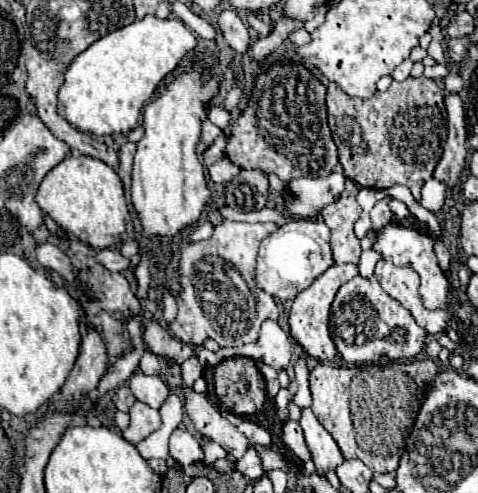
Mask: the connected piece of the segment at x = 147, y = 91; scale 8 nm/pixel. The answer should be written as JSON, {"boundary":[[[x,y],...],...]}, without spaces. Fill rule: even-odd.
{"boundary":[[[145,16],[143,20],[135,20],[133,24],[119,28],[101,40],[93,42],[87,50],[73,58],[69,68],[65,70],[65,82],[59,88],[59,114],[71,122],[77,130],[89,132],[93,136],[105,134],[127,134],[133,130],[141,118],[141,108],[153,98],[157,84],[177,68],[183,56],[191,54],[197,46],[193,32],[179,20],[167,18],[159,20],[157,16]]]}

